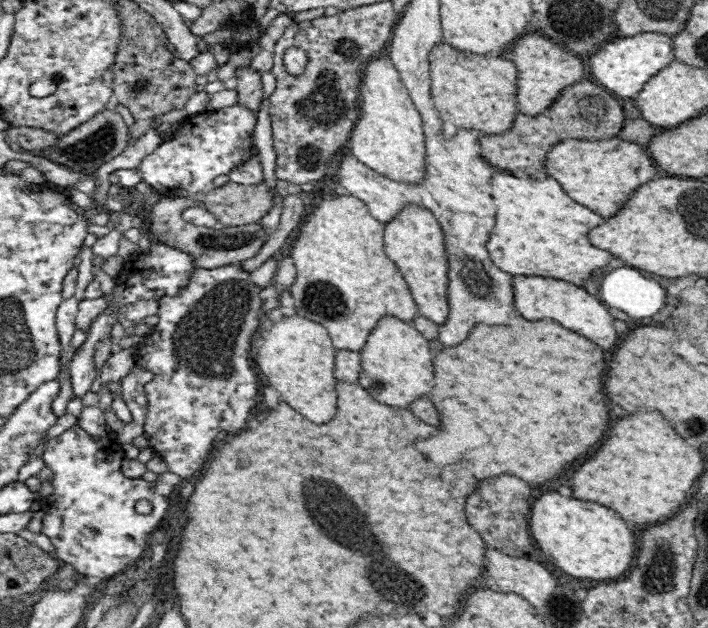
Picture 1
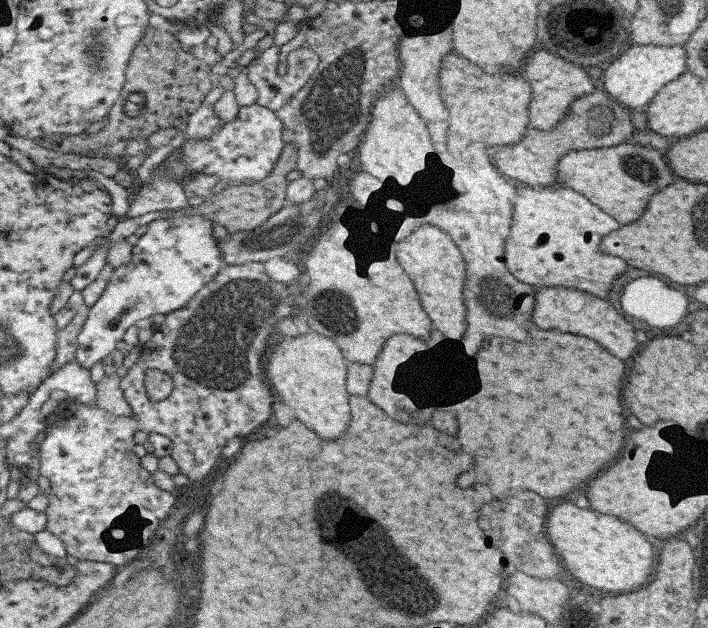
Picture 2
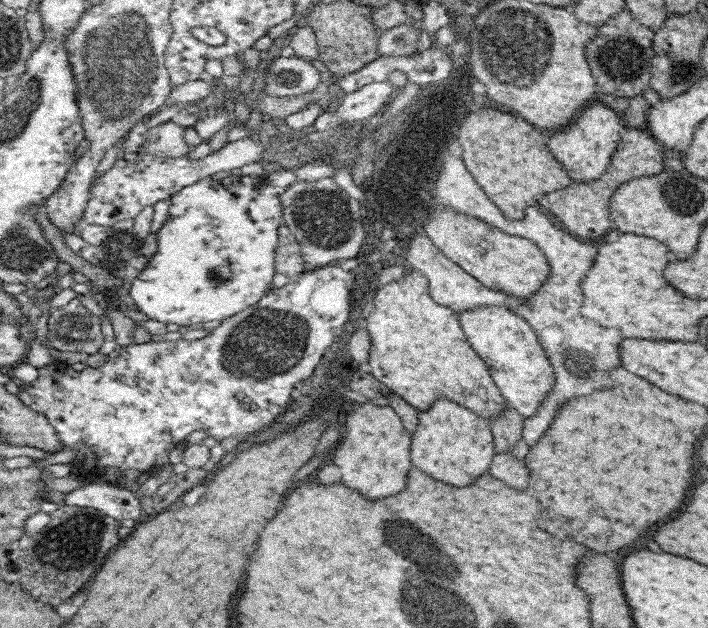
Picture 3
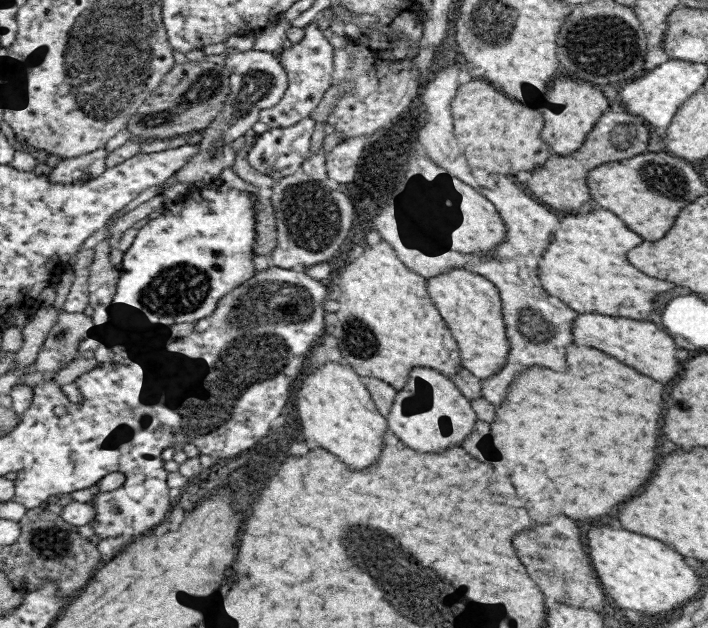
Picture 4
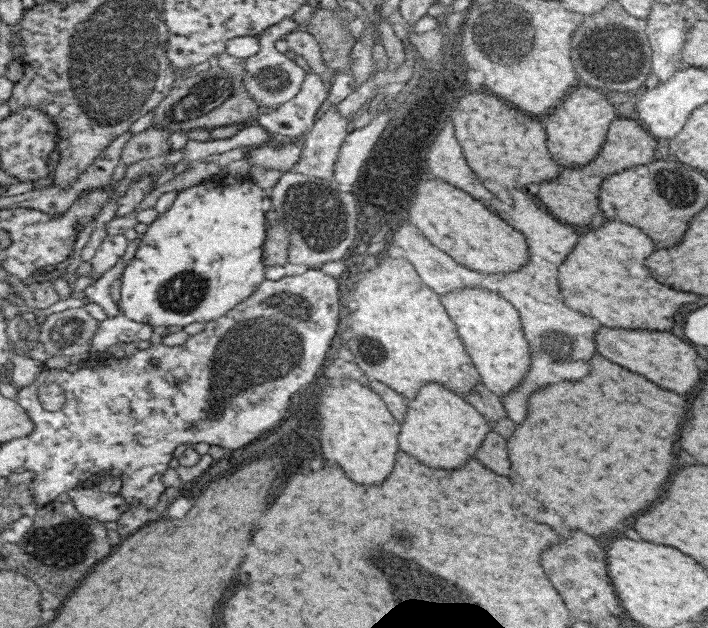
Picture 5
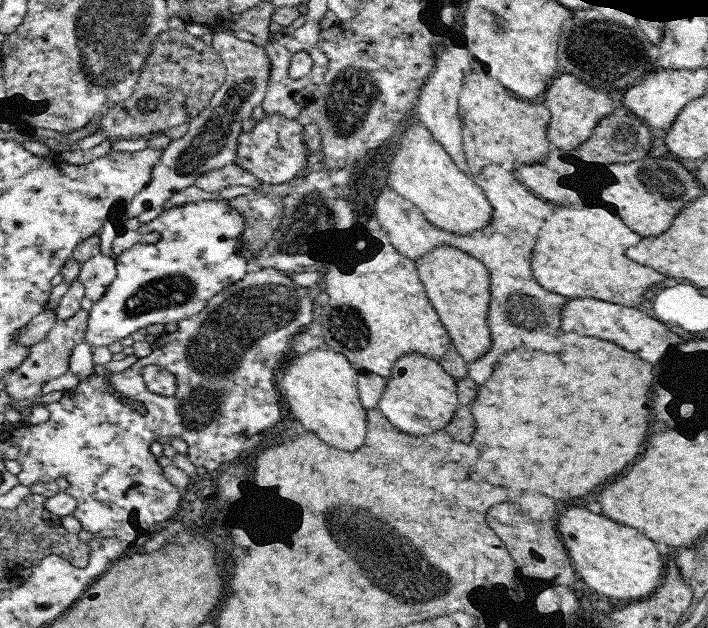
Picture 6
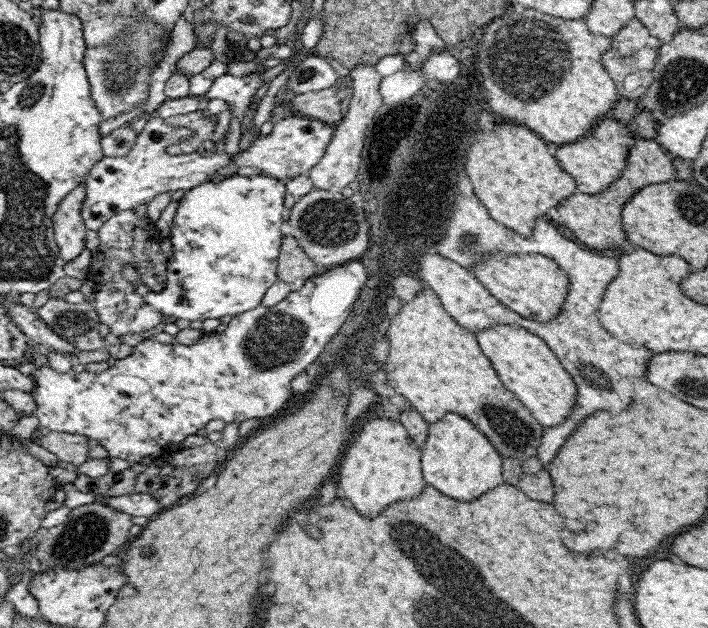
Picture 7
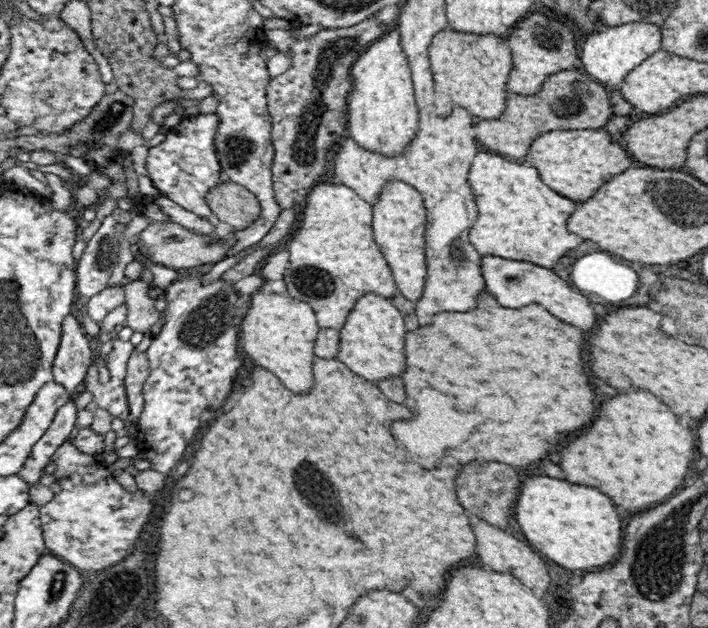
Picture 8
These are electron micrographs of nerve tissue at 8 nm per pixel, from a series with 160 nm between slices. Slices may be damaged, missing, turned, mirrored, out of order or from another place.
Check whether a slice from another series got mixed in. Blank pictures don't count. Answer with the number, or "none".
none

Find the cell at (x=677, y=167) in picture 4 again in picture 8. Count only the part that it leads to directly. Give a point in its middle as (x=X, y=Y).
(x=577, y=164)

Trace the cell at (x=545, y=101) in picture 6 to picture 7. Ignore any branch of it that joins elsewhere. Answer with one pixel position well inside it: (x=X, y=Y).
(x=598, y=159)

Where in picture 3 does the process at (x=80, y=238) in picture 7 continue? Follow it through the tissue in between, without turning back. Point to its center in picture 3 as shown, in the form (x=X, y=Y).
(x=117, y=52)

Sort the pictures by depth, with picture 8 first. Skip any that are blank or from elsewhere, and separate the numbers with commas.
8, 1, 2, 6, 4, 5, 3, 7

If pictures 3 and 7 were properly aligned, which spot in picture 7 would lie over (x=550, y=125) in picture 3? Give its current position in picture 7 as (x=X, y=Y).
(x=550, y=125)

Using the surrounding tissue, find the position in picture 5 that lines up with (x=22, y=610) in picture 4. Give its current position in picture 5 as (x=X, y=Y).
(x=22, y=610)

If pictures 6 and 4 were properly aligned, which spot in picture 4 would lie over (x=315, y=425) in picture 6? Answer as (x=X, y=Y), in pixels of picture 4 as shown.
(x=315, y=427)

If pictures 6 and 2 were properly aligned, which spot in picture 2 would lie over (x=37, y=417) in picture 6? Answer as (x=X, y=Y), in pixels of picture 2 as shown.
(x=35, y=421)

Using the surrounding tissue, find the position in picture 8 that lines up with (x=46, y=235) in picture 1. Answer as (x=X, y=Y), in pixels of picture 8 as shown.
(x=48, y=227)

